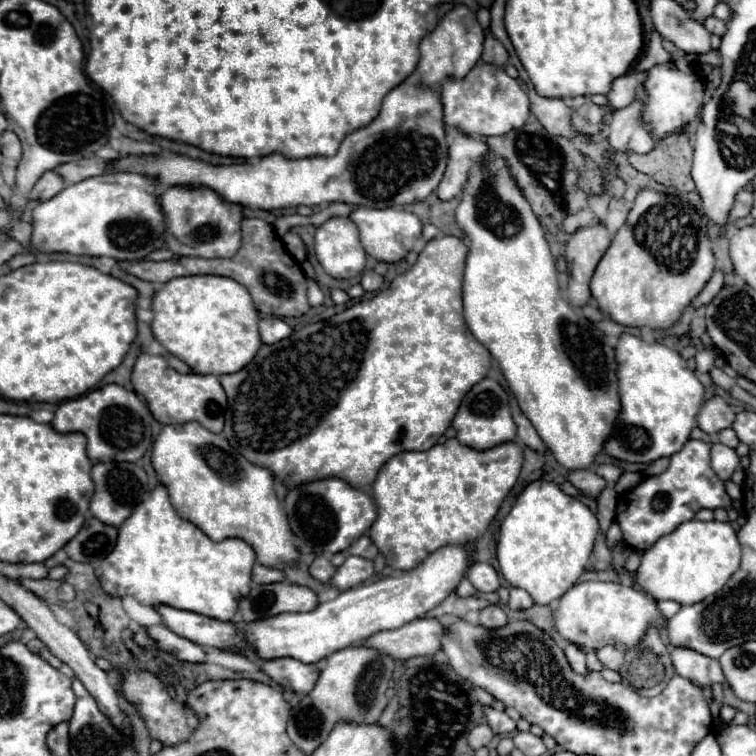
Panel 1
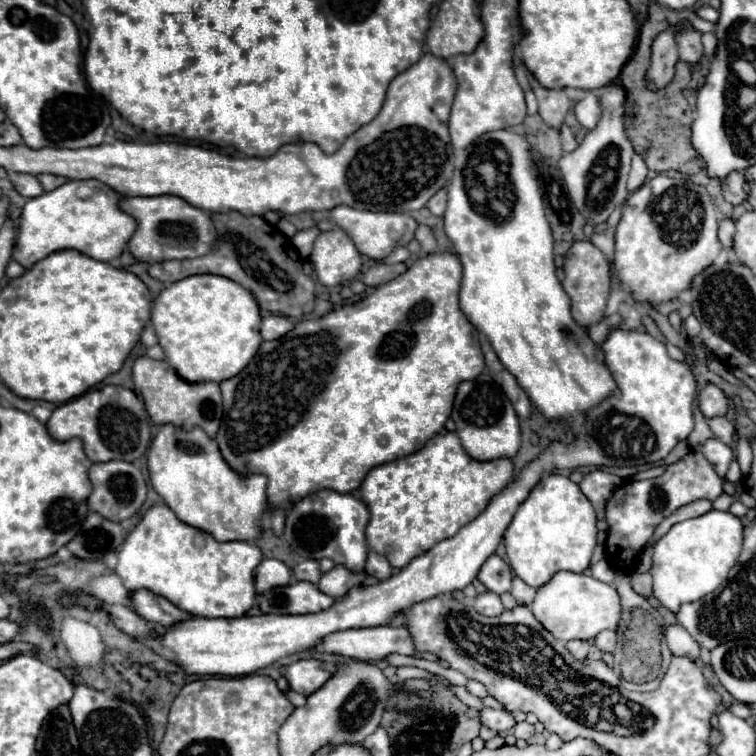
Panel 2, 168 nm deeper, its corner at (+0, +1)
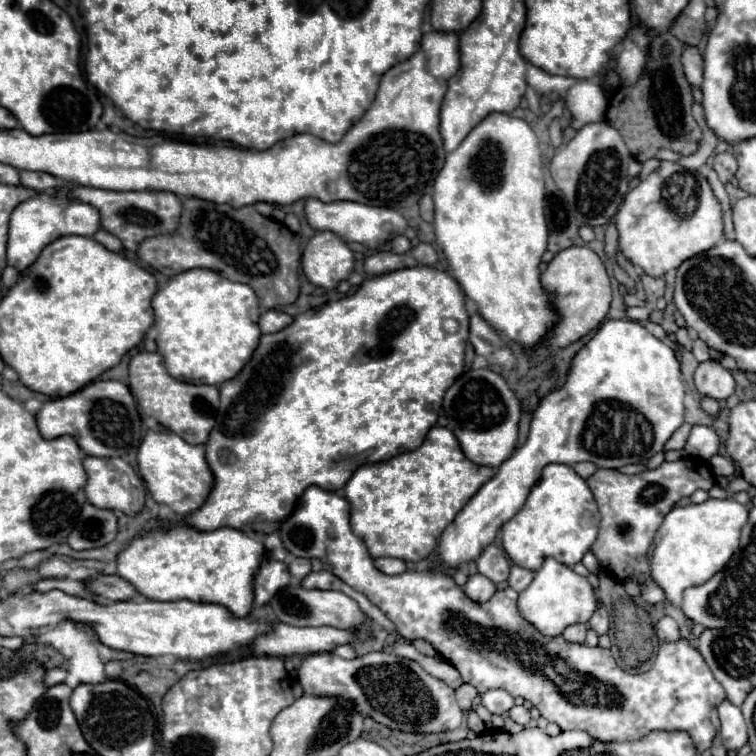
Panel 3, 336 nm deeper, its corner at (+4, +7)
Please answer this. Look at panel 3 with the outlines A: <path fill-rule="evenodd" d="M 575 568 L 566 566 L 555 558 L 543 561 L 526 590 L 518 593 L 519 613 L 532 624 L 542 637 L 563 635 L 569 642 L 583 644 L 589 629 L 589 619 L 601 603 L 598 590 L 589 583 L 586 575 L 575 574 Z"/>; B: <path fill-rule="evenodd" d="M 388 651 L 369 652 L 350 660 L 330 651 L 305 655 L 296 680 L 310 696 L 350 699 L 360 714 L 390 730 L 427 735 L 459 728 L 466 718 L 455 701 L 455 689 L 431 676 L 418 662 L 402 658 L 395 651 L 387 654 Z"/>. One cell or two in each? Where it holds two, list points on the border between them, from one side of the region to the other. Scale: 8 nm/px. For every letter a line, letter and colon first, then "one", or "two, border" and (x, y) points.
A: two, border (587, 623), (571, 623), (562, 632), (563, 634)
B: one

